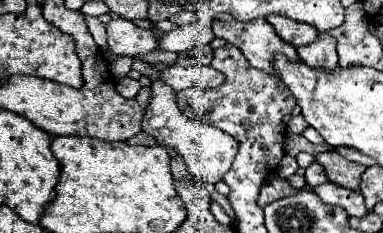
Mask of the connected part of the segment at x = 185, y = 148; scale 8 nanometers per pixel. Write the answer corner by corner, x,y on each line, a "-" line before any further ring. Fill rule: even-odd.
161,78
151,82
151,100
145,108
143,132
153,136
159,146
173,148
183,158
189,172
209,184
215,184
225,176
225,172
231,168
231,162
237,154
235,138
227,136
225,132
213,126
201,124
183,116
183,112
177,108
177,102
175,102
175,90
171,90
171,86
167,86

